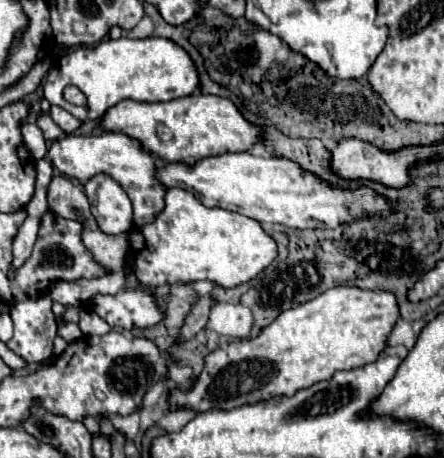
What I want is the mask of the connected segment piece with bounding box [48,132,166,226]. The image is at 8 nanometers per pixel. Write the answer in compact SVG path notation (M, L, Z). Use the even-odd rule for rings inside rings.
M106 132L100 136L68 134L64 140L58 140L50 146L48 156L54 168L58 168L64 176L72 180L76 178L82 184L86 184L86 180L90 180L94 174L108 174L114 180L118 180L132 200L136 226L152 224L158 218L158 214L164 210L166 186L156 176L160 168L160 158L144 150L138 140L126 134L116 134L116 132Z

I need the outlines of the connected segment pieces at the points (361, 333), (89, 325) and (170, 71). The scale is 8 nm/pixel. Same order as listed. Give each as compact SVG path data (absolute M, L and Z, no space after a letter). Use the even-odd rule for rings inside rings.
M338 286L326 290L322 296L310 300L310 304L302 304L298 308L282 312L282 316L278 316L278 320L264 328L260 336L242 342L230 342L226 350L218 348L210 356L206 356L204 372L196 378L194 388L186 392L174 390L170 394L170 408L194 408L196 412L208 412L212 408L232 410L236 406L256 404L272 396L292 396L294 392L308 388L316 382L330 380L334 372L352 370L378 360L378 356L388 346L388 338L398 320L400 306L394 292L362 290L356 286Z
M82 310L82 312L80 312L80 322L78 322L78 326L80 326L80 330L82 330L86 336L106 334L106 332L112 330L96 312L90 312L90 310Z
M120 38L104 40L96 46L80 46L70 50L60 58L58 66L48 72L44 82L44 98L50 104L66 108L80 120L100 120L112 106L122 100L138 102L168 102L174 98L184 98L200 90L200 78L190 54L168 38ZM66 86L78 86L86 98L88 106L74 106L64 100Z

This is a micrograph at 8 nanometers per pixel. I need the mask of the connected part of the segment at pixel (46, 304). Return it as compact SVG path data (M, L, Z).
M48 294L36 300L24 300L10 308L14 322L14 336L6 346L22 356L28 364L48 360L54 354L56 322L50 314L52 298Z

